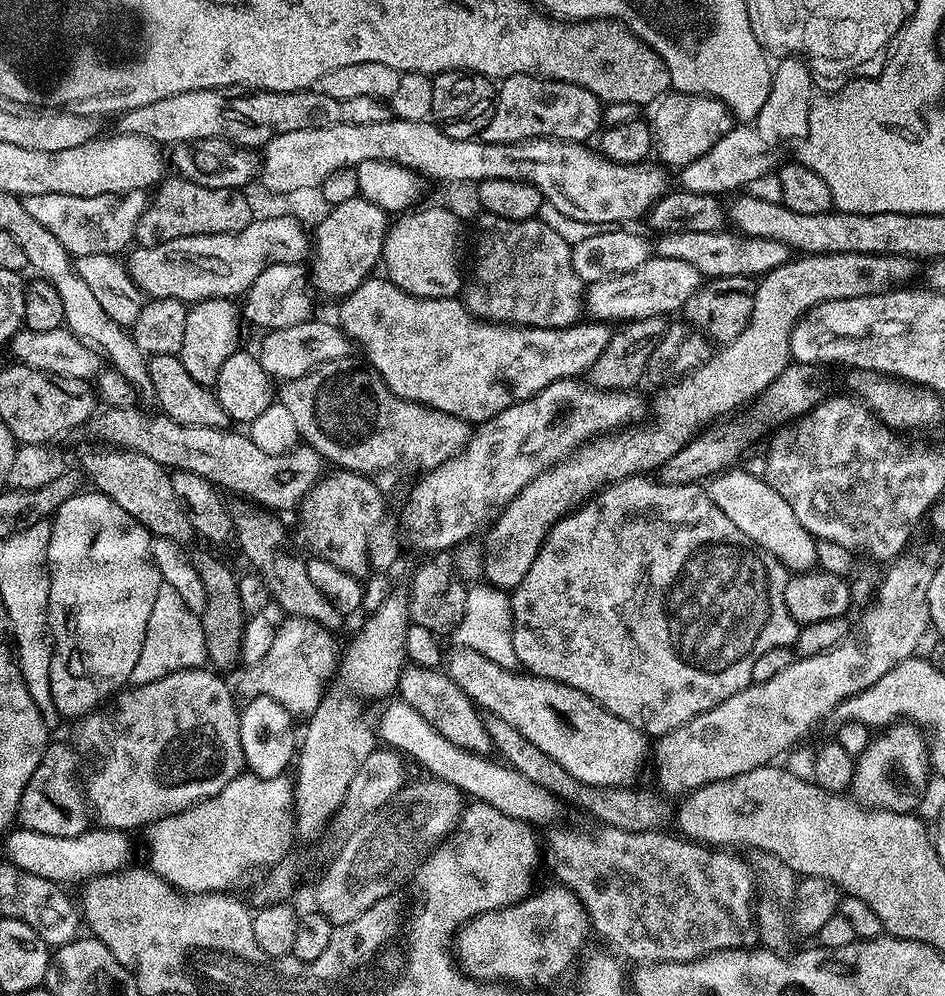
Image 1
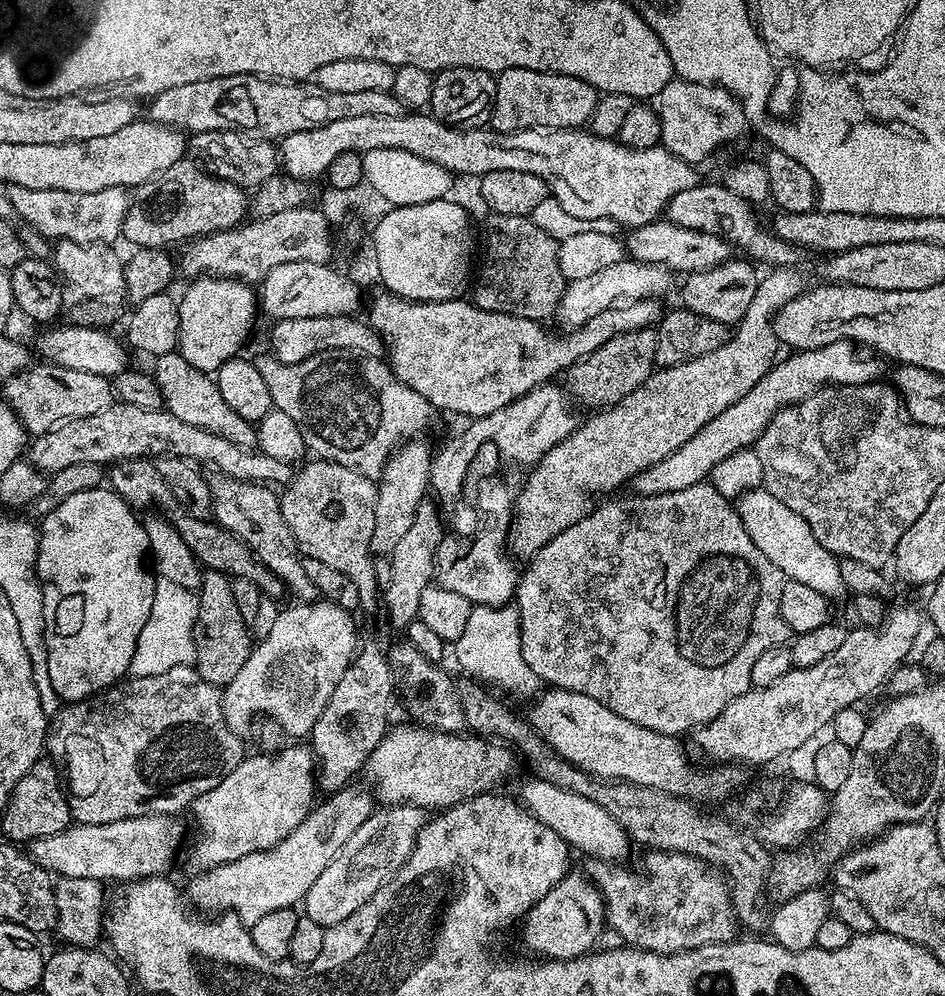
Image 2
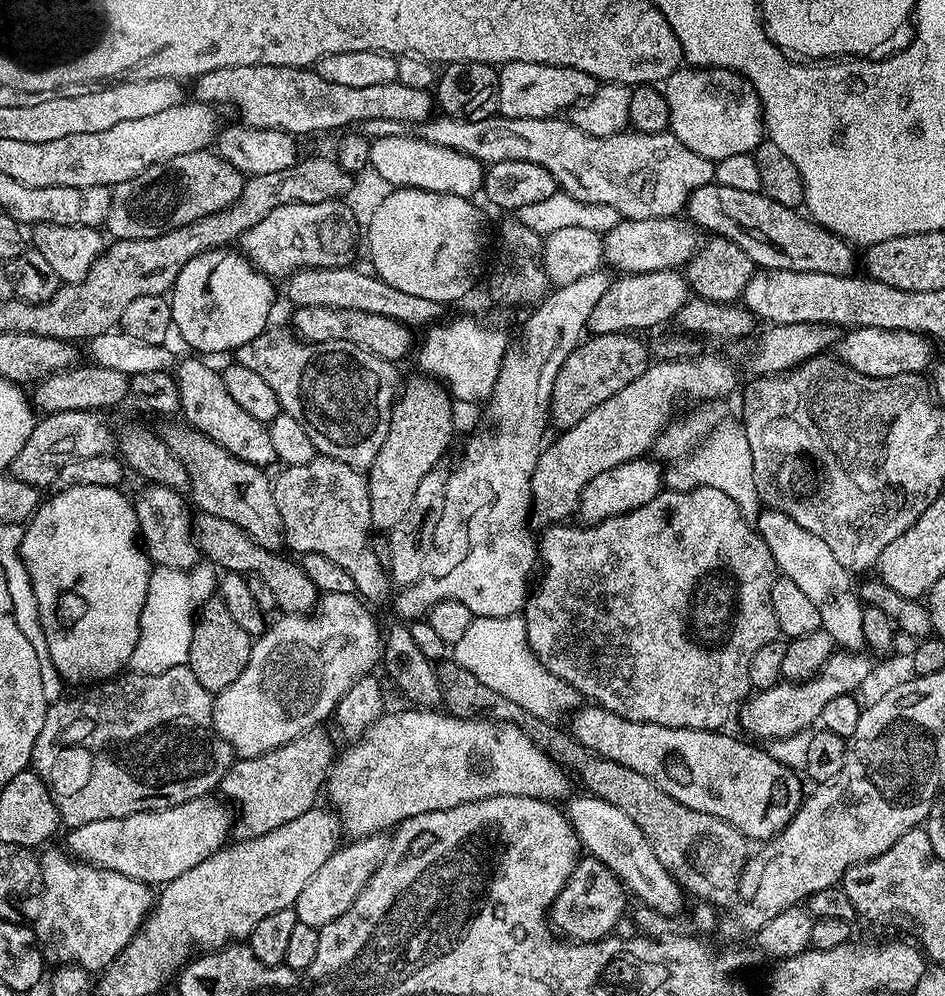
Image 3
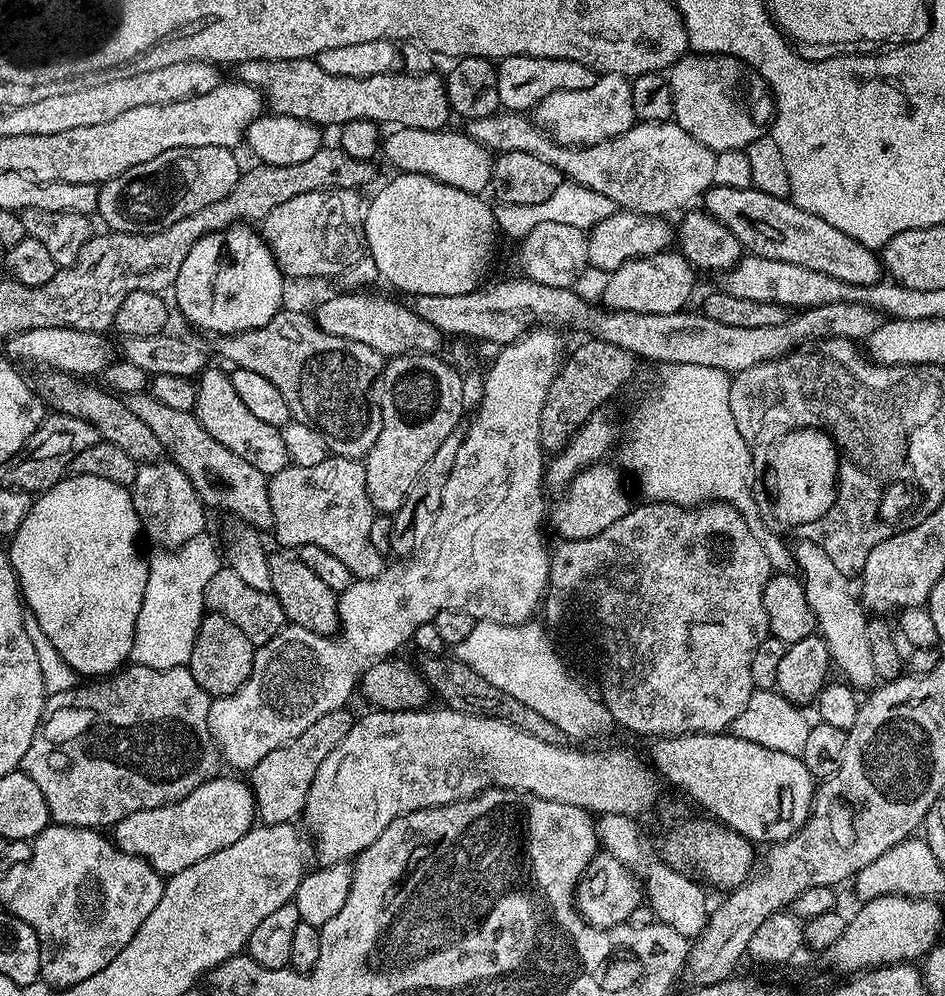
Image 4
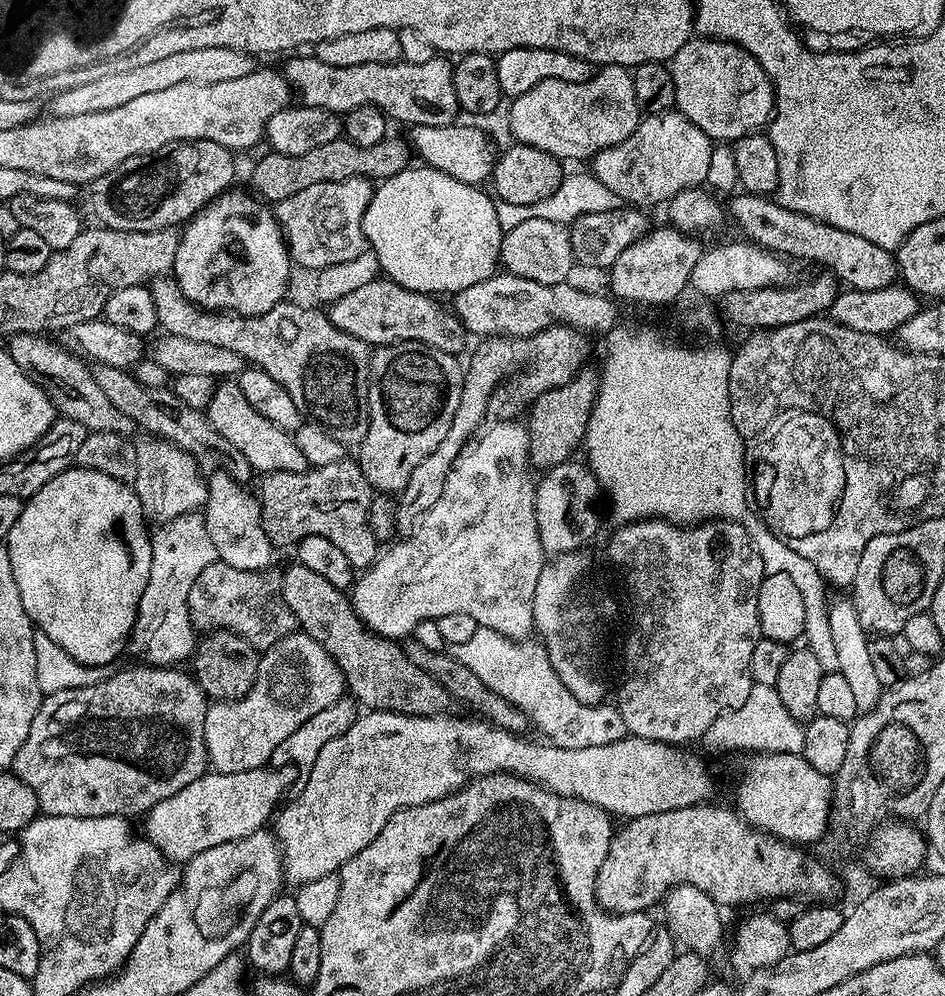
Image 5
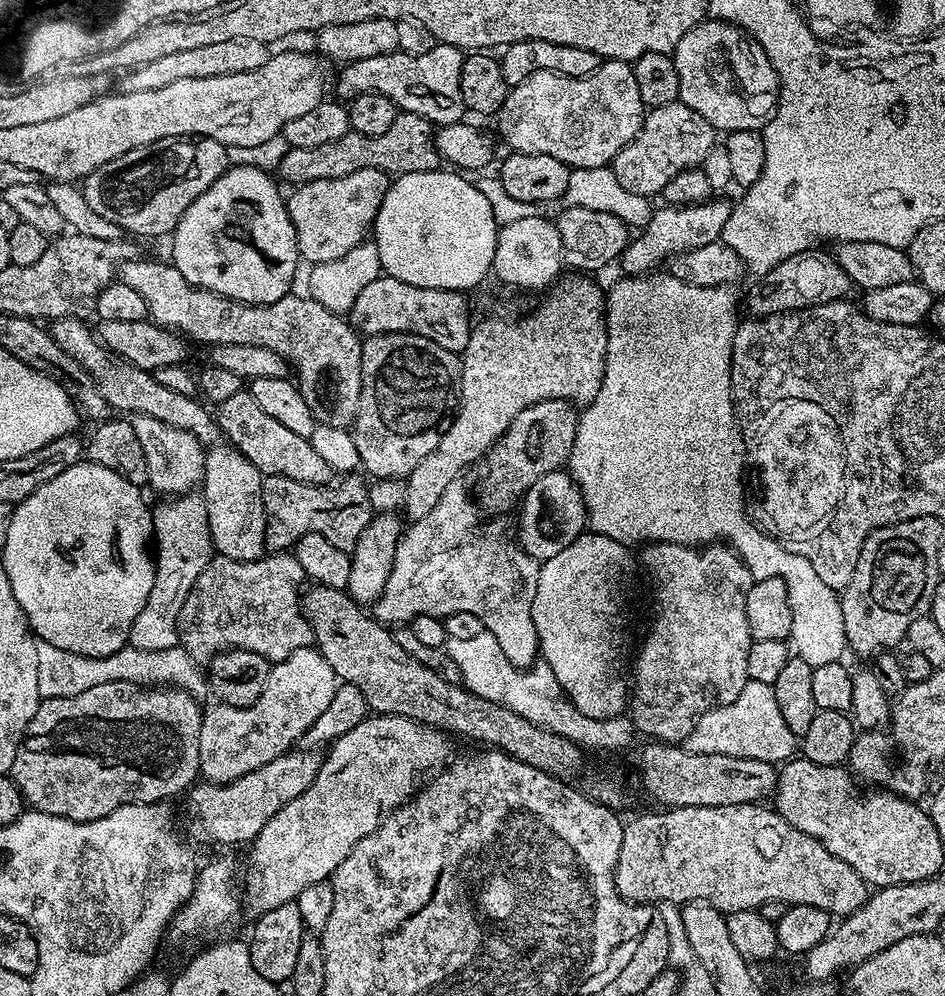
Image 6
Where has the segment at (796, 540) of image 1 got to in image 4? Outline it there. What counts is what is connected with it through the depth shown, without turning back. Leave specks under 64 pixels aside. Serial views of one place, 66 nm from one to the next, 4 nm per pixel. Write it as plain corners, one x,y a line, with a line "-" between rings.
801,540
795,546
794,564
797,569
800,567
798,575
804,581
806,602
810,602
810,610
816,615
816,627
819,635
828,643
833,665
837,669
840,667
839,675
853,688
871,689
877,683
877,678
866,635
870,616
861,597
854,591
853,585
852,588
848,585
846,573
838,570
838,566
826,558
826,550
809,540

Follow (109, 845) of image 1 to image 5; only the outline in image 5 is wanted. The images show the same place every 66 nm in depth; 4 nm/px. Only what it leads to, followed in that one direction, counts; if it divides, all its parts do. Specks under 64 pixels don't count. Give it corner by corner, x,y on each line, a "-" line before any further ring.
265,766
242,770
238,774
209,770
194,782
190,782
190,786
178,790
178,794
170,794
170,798
151,808
143,817
143,835
166,859
173,862
193,860
202,850
210,850
210,846
222,846
222,842
234,842
238,838
246,838
246,834
261,831
267,825
264,823
273,819
278,805
285,799
284,791
295,782
296,775
297,769
292,766

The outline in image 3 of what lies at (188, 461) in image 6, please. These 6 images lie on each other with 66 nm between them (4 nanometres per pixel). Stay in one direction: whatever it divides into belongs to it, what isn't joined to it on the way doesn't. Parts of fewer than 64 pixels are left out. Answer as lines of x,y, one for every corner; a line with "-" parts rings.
152,482
144,486
144,489
137,496
134,496
134,503
138,526
140,527
139,539
142,541
144,551
148,553
149,561
161,568
182,568
185,570
193,568
198,563
198,549
194,535
194,516
191,511
188,513
189,501
172,488

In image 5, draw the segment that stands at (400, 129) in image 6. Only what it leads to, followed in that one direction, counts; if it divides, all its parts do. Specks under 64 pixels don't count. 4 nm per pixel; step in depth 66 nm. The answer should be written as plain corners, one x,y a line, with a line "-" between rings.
343,138
317,146
306,154
287,156
273,150
266,151
264,157
252,168
251,191
265,202
279,202
290,198
290,194
298,194
298,190
306,190
306,186
314,186
314,182
338,182
346,178
366,176
373,182
389,180
394,174
409,167
410,144
407,139
389,138
378,142
378,146
358,146

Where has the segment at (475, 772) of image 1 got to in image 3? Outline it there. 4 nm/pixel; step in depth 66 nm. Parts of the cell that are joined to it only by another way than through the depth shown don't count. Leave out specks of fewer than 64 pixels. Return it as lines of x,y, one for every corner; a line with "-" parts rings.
591,794
583,795
573,795
567,801
568,808
566,807
566,815
580,840
581,849
598,862
605,864
625,889
631,895
633,892
640,899
641,905
653,908
665,918
672,918
675,912
682,911
684,892
680,889
679,882
675,880
677,877
669,868
662,866
662,862
658,862
658,854
654,854
654,846
650,846
642,830
638,830
634,818
630,818
630,814
618,810
618,806
602,798

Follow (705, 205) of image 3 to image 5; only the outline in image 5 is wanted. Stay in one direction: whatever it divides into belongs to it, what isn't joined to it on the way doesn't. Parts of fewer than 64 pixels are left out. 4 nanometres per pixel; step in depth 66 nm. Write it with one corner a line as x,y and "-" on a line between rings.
739,195
731,197
733,200
730,216
736,219
737,226
745,232
743,235
751,243
759,244
761,248
767,248
768,251
793,261
809,260
812,264
820,264
816,266
831,272
841,285
848,288
882,290
897,283
898,265
893,249
874,246
874,242
867,238
858,238
858,234
838,230
838,226
823,224
813,216
783,208
768,196

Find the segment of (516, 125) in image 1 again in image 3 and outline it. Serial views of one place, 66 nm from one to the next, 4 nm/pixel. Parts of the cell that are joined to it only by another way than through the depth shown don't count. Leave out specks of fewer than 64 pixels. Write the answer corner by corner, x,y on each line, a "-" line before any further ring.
510,62
499,65
499,115
506,118
538,118
550,120
589,100
596,93
598,82
582,70
570,66
546,66
538,62

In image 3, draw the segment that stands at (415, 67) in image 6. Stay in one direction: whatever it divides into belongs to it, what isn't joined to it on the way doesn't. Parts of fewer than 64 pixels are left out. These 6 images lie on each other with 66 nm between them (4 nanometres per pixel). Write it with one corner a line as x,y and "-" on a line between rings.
256,64
244,66
226,66
225,69
210,70
197,76
195,99
202,104
221,106
233,104
240,111
245,125
250,128
265,128
291,133
296,138
312,136
315,132
332,132
335,128
348,130
353,126
362,126
367,120
386,118
405,126
419,126
429,119
434,112
434,96
429,89
418,86
406,86
399,80
386,82
382,86
338,86
326,82
312,68
291,68
290,66
270,66

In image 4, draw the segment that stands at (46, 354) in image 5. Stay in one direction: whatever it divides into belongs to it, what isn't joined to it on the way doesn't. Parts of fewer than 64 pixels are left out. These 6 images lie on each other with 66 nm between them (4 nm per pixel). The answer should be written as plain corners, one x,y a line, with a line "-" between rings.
49,371
41,376
44,377
40,380
40,388
38,384
38,395
49,409
90,422
98,430
100,439
108,440
114,446
126,450
126,454
130,454
130,458
134,458
137,465
154,464
165,455
162,442
158,442
150,426
146,426
146,422
142,422
142,418
138,418
134,410
130,410
127,399
95,383
82,383
81,377
71,376
66,372

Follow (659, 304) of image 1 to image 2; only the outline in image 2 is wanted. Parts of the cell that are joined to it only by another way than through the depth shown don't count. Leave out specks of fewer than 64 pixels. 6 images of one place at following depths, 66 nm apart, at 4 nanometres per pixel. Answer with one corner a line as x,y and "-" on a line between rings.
625,258
614,266
606,266
597,270
587,278
567,281
560,304
556,308
556,316
565,325
565,329
580,328
587,320
602,314
608,308
617,307
623,296
628,296
629,301
651,300
664,298
672,288
673,273
661,264
643,264
631,258

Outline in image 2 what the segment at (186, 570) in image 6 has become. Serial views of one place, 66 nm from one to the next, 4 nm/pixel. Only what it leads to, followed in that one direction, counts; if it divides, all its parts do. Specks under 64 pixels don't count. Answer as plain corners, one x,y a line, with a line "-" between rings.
165,576
157,579
154,607
150,609
150,618
146,618
146,626
142,626
142,634
138,634
134,658
130,658
128,670
132,676
166,674
166,670
174,670
174,666
195,665
194,622
198,618
199,601
200,597
193,589
178,586
178,582
170,582

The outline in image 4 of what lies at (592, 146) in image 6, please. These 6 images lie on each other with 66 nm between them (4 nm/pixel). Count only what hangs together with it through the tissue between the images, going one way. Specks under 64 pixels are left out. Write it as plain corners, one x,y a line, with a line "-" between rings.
605,72
597,75
594,86
587,90
558,90
536,104
534,123
557,144
565,146
587,146
626,134
637,123
632,81
629,77

